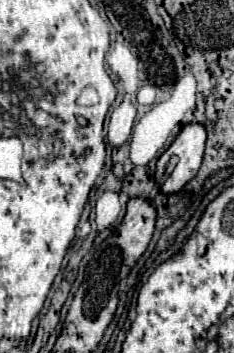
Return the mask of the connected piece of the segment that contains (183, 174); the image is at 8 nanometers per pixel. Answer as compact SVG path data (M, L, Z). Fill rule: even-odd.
M189 124L179 132L173 144L161 154L155 172L155 184L163 194L175 194L189 180L195 178L201 166L205 140L207 140L205 128L201 124ZM173 156L177 158L177 164L171 172L167 172L167 164Z

